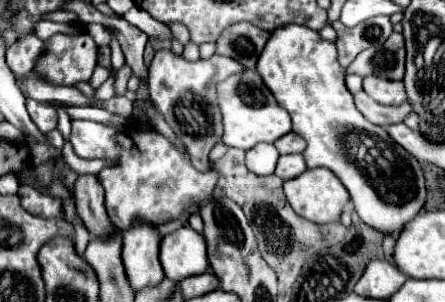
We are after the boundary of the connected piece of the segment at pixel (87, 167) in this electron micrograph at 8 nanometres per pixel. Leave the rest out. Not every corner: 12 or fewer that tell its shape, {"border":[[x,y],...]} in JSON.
{"border":[[68,140],[61,150],[65,164],[75,174],[97,174],[101,168],[115,164],[105,158],[79,158]]}

